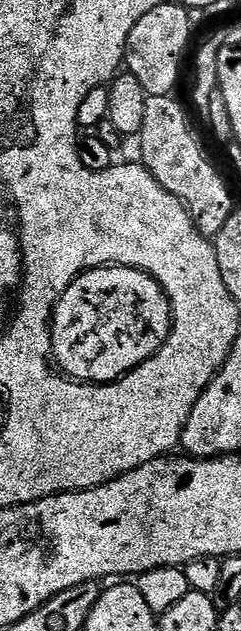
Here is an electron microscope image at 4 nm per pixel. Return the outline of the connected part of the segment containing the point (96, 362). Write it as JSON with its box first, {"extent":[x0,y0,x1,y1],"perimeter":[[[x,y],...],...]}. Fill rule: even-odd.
{"extent":[52,265,172,385],"perimeter":[[[129,265],[90,269],[70,283],[52,313],[52,356],[59,372],[71,380],[107,385],[110,381],[119,381],[133,369],[139,369],[143,361],[155,357],[171,330],[172,305],[157,278],[140,269],[131,269]]]}

